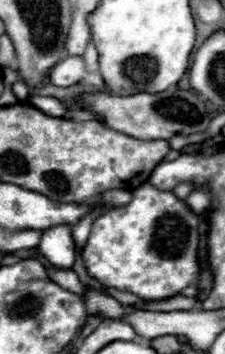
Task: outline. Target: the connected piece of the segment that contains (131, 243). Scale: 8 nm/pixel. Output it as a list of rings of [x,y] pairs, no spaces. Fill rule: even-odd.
[[[149,182],[137,186],[131,194],[133,198],[129,204],[111,208],[93,222],[89,240],[81,250],[81,258],[87,268],[87,274],[99,280],[103,286],[113,286],[119,290],[133,292],[143,300],[163,300],[175,296],[185,286],[195,282],[199,276],[199,262],[197,262],[199,216],[193,214],[183,204],[183,200],[179,200],[173,192],[161,192]]]

